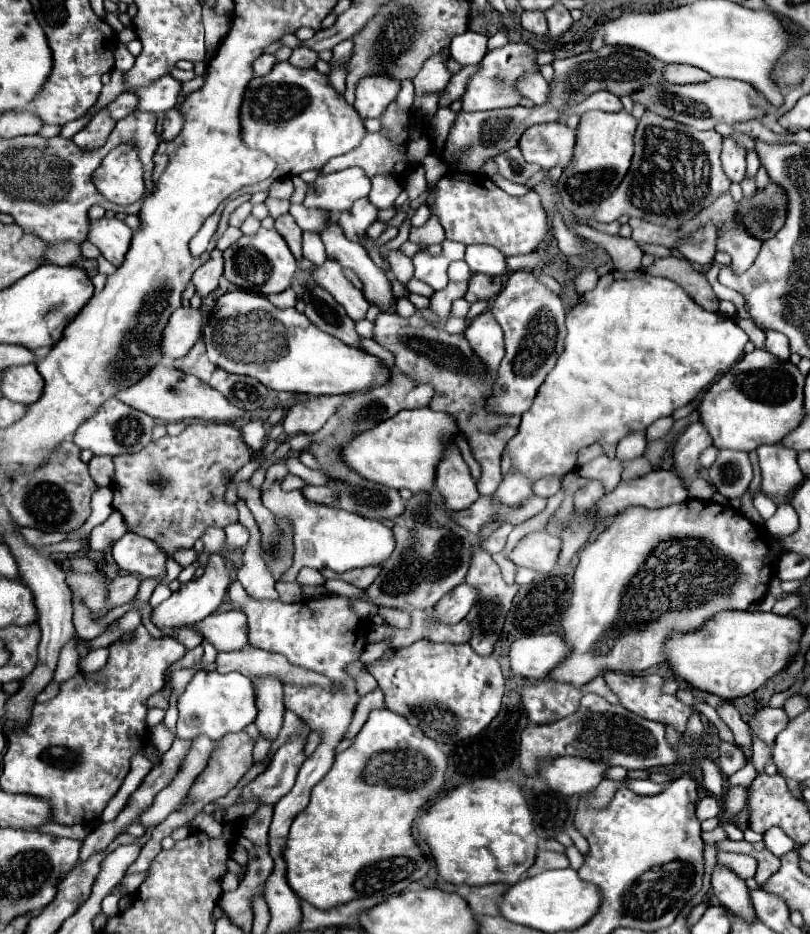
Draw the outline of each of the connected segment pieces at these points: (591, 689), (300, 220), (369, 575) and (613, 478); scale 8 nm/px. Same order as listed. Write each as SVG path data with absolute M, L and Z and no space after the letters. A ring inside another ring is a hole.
M594 677L592 681L588 681L586 685L582 685L582 689L580 689L582 693L596 693L596 695L602 695L602 697L606 697L608 701L612 701L612 703L618 703L618 699L616 699L616 695L612 695L612 691L608 691L606 689L606 683L604 683L604 679L602 677Z
M292 205L290 215L296 219L296 223L302 227L302 231L322 233L332 223L332 213L322 209L306 209L304 205Z
M364 567L364 569L350 569L350 571L344 571L344 573L334 573L334 571L322 571L326 579L342 579L358 589L366 589L374 583L374 579L380 575L380 569L378 567Z
M602 455L602 457L594 459L592 463L588 463L586 467L582 467L578 473L588 479L598 479L602 483L604 491L610 493L620 483L620 471L622 471L620 465L622 465L620 459L610 459L606 455Z

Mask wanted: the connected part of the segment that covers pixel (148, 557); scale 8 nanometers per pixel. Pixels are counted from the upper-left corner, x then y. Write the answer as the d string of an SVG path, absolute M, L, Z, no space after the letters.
M126 533L114 543L112 557L120 569L128 573L138 573L142 577L156 577L166 573L164 551L146 537L136 533Z

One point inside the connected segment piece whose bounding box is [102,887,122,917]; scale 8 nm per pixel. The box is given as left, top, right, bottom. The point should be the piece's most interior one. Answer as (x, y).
(110, 905)

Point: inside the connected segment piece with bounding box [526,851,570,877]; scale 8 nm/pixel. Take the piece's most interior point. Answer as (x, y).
(546, 860)

